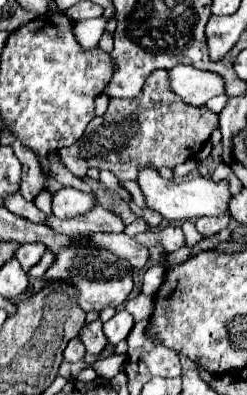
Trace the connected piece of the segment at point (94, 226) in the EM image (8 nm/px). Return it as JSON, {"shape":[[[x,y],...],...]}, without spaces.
{"shape":[[[95,206],[91,212],[73,220],[59,220],[55,216],[49,216],[47,226],[51,226],[53,230],[61,234],[93,234],[93,232],[123,232],[125,230],[123,220],[111,210],[105,210],[101,206]]]}

